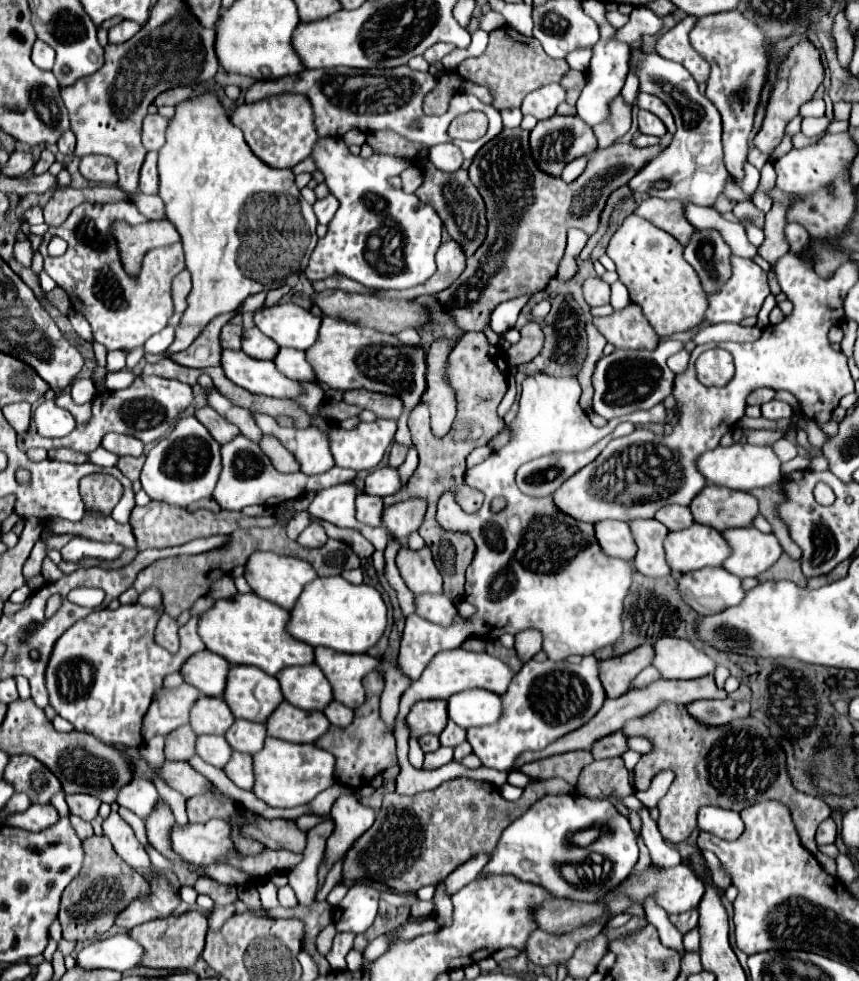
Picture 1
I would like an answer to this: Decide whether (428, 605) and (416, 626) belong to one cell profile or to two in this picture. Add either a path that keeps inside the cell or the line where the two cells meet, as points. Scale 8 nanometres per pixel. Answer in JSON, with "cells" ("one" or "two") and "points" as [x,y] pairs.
{"cells":"two","points":[[416,613],[421,618],[439,624],[439,626],[449,627],[453,622]]}

